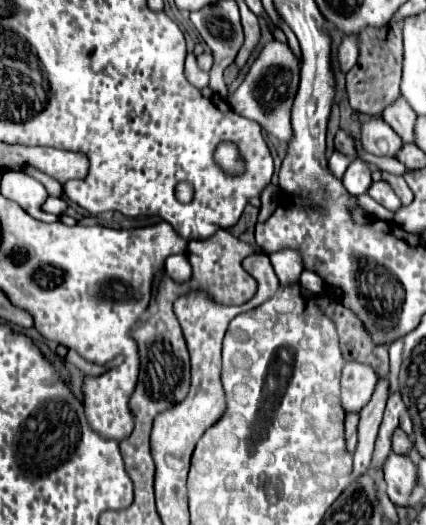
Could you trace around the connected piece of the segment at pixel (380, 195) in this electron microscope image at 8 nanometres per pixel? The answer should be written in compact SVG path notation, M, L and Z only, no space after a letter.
M380 170L372 172L373 184L371 184L371 188L369 188L367 192L369 192L369 196L371 196L373 200L377 200L381 206L385 206L385 208L391 210L391 212L397 212L397 210L401 208L401 200L399 200L399 196L395 194L395 190L391 188L391 184L382 180L381 173Z

